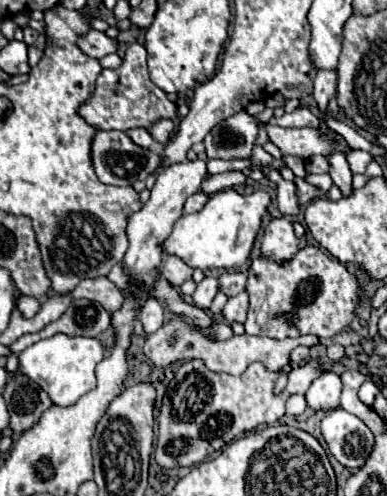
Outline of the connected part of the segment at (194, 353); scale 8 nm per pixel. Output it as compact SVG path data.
M177 316L169 322L165 322L157 332L153 332L145 338L143 352L155 364L157 370L165 370L167 366L181 362L181 360L199 358L213 372L227 372L227 374L233 374L233 376L241 376L245 372L245 368L255 360L263 362L269 370L279 370L279 368L289 364L289 354L295 346L303 344L303 346L311 348L317 342L319 342L319 338L313 336L313 334L305 334L305 336L297 336L297 338L285 338L285 340L273 340L273 338L253 336L246 333L239 336L233 335L225 342L217 342L217 340L212 340L203 335L196 327L185 324L185 320L181 316Z

